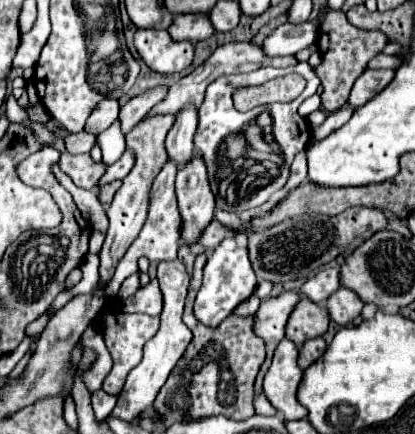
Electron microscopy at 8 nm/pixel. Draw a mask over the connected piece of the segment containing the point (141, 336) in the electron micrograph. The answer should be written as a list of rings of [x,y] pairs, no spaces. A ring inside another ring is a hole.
[[[110,300],[108,308],[104,308],[100,314],[98,314],[98,324],[102,326],[102,334],[104,334],[104,340],[106,340],[106,348],[114,360],[114,368],[112,372],[106,376],[104,380],[104,392],[106,394],[112,394],[112,396],[118,396],[124,382],[126,382],[126,376],[128,372],[140,364],[142,360],[142,348],[144,344],[158,332],[160,328],[160,318],[158,316],[148,316],[148,314],[124,314],[122,308],[120,308],[120,302],[118,300]]]

